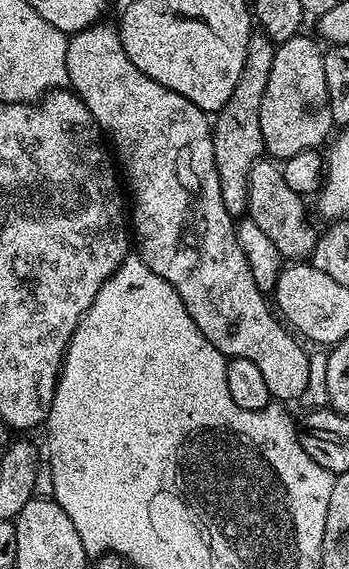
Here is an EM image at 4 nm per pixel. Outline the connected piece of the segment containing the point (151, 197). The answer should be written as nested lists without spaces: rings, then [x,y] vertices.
[[[97,21],[91,27],[75,32],[69,38],[68,48],[66,49],[66,69],[68,70],[68,83],[71,90],[80,96],[80,100],[86,105],[86,109],[90,109],[92,120],[99,125],[101,132],[106,133],[107,138],[108,135],[112,138],[113,148],[111,147],[111,150],[114,155],[114,150],[116,150],[117,156],[115,155],[115,158],[118,160],[119,170],[122,172],[123,178],[124,175],[128,178],[126,191],[130,196],[130,227],[134,232],[135,250],[136,247],[140,250],[137,251],[140,260],[150,269],[154,269],[154,273],[158,273],[158,277],[165,279],[176,290],[178,297],[182,297],[182,305],[186,305],[194,325],[198,325],[198,329],[202,329],[202,337],[206,337],[206,341],[210,341],[210,345],[214,345],[214,349],[218,349],[228,359],[249,359],[254,361],[254,365],[258,365],[262,377],[266,380],[266,389],[270,389],[273,400],[288,401],[284,399],[298,398],[307,389],[308,382],[312,379],[312,371],[308,368],[308,355],[300,348],[301,340],[270,310],[269,300],[268,303],[264,300],[267,299],[265,292],[261,291],[260,286],[256,284],[254,273],[250,273],[246,253],[242,253],[242,247],[238,245],[234,216],[228,212],[222,201],[222,189],[220,188],[216,162],[214,161],[214,145],[212,144],[212,128],[209,116],[186,97],[166,89],[166,85],[158,85],[158,81],[142,74],[138,69],[138,65],[134,65],[134,61],[130,61],[130,57],[126,57],[126,49],[122,49],[120,44],[119,30],[115,26],[107,27],[104,21]]]

